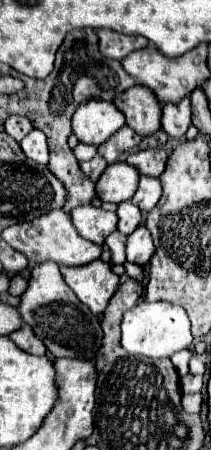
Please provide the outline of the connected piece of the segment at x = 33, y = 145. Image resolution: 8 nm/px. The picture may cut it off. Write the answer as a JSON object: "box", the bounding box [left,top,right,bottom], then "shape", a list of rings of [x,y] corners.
{"box":[21,130,49,164],"shape":[[[31,130],[21,140],[21,148],[23,148],[25,156],[35,160],[37,164],[47,164],[49,162],[49,146],[47,146],[47,138],[41,130]]]}

